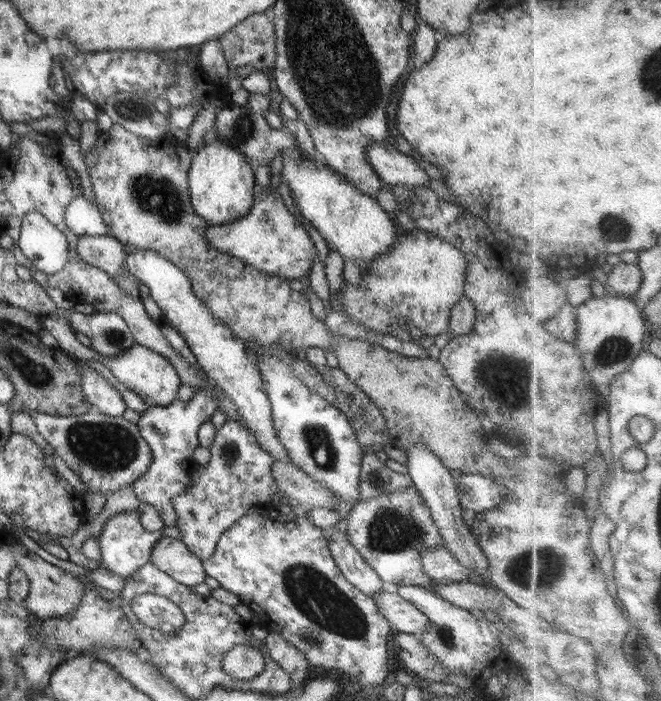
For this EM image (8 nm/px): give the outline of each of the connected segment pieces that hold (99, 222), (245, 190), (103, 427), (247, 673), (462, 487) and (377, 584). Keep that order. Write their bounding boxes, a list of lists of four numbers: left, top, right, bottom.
[[65,191,110,237],[188,135,256,226],[28,407,151,493],[222,645,266,681],[457,473,507,514],[325,528,386,597]]

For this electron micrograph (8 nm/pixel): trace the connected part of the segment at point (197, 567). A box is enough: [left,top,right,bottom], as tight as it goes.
[150,536,204,587]

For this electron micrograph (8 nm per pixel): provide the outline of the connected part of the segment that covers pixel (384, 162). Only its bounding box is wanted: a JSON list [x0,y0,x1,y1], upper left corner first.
[366,144,430,188]

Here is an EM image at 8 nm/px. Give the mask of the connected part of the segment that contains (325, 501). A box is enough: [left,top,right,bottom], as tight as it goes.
[272,460,340,509]

